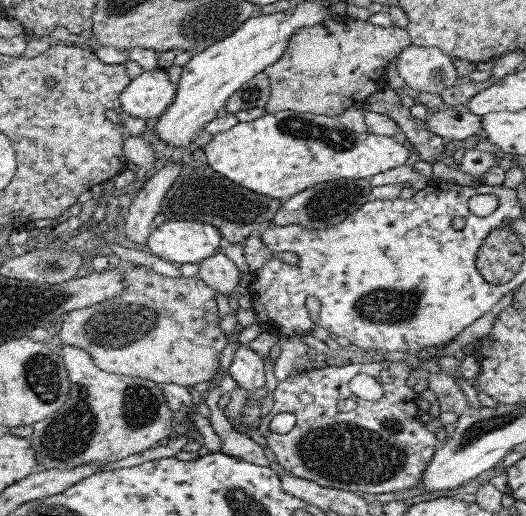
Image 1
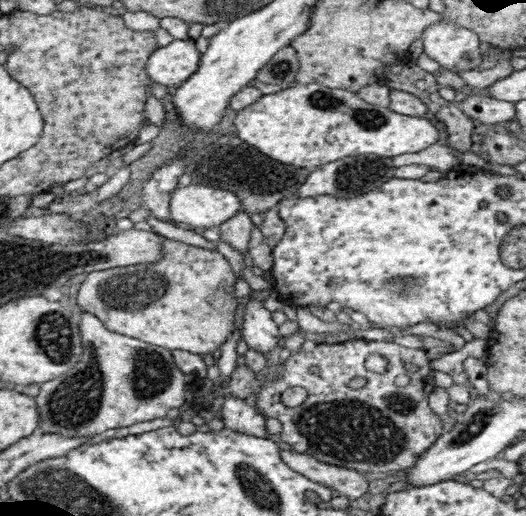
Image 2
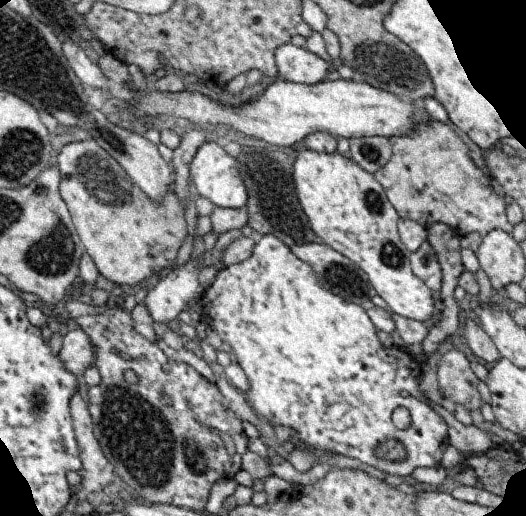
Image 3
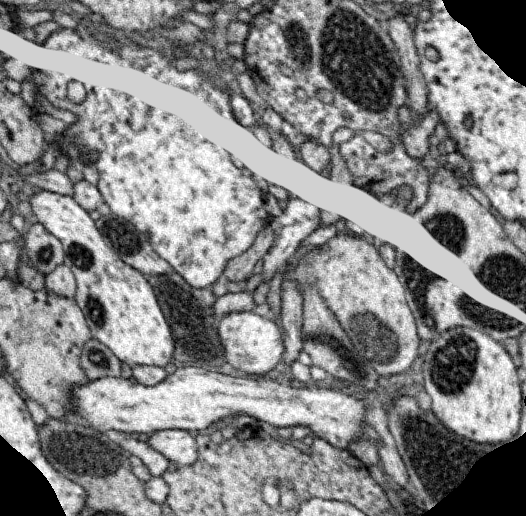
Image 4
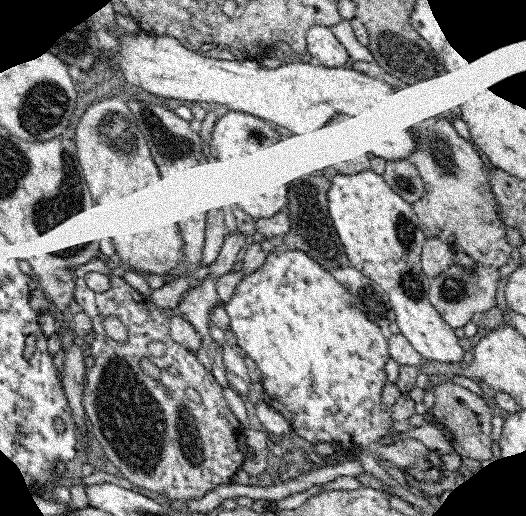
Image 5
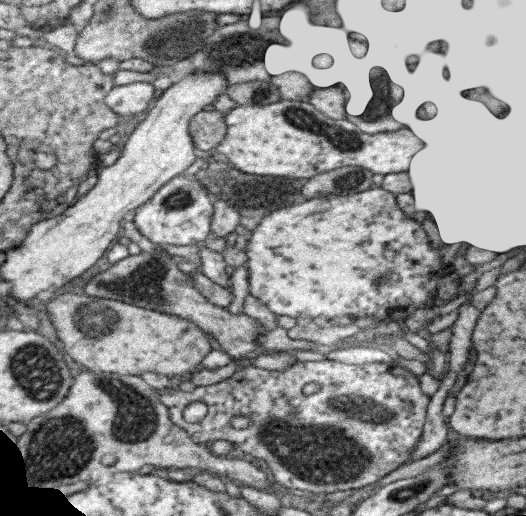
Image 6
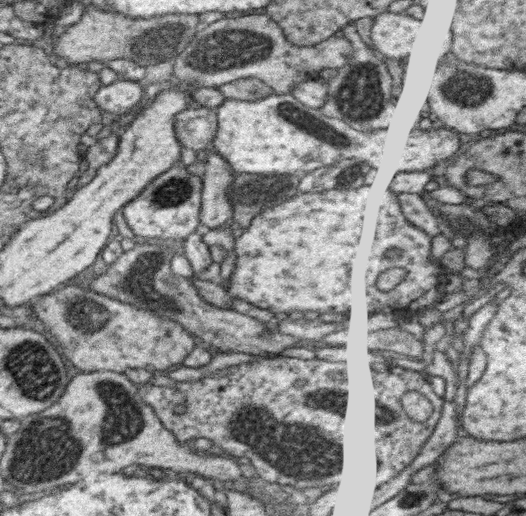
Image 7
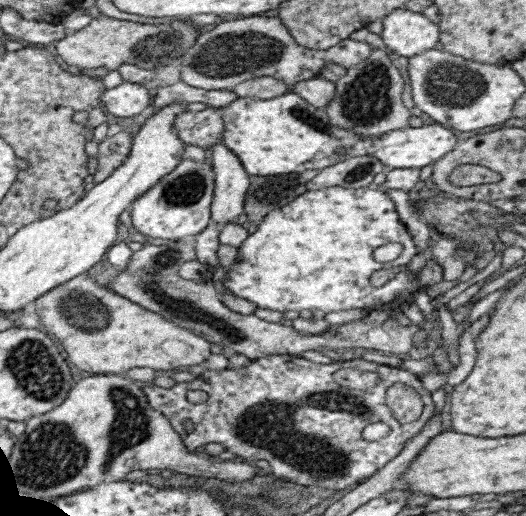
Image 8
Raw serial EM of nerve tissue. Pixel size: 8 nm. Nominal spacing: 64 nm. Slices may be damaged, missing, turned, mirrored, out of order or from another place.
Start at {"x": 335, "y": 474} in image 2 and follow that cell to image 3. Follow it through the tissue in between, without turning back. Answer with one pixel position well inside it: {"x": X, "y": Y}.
{"x": 98, "y": 471}

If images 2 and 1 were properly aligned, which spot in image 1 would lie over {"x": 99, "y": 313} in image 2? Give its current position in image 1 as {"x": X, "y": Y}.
{"x": 85, "y": 350}

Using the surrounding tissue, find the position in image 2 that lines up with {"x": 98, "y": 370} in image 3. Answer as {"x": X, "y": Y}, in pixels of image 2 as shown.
{"x": 269, "y": 417}

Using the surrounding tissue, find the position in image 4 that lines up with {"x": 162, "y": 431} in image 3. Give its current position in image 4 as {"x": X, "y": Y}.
{"x": 328, "y": 62}

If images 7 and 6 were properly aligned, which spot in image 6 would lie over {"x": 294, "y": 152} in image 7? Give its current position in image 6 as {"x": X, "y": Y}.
{"x": 302, "y": 154}

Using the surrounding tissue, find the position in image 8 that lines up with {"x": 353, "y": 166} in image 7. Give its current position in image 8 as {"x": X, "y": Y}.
{"x": 360, "y": 167}

